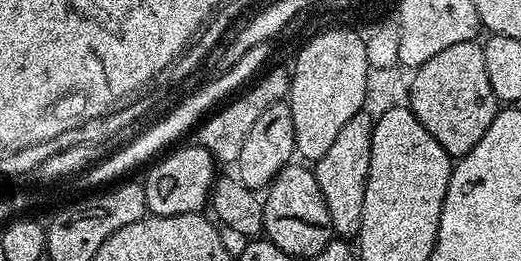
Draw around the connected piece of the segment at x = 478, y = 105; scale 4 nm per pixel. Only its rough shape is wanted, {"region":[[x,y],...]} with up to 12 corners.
{"region":[[477,41],[414,70],[410,111],[451,156],[500,109]]}

